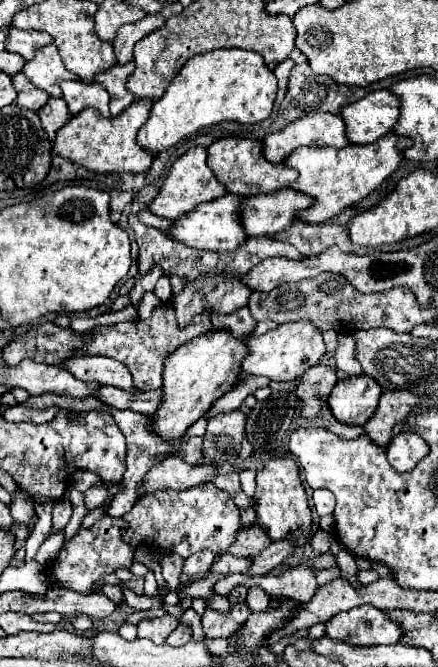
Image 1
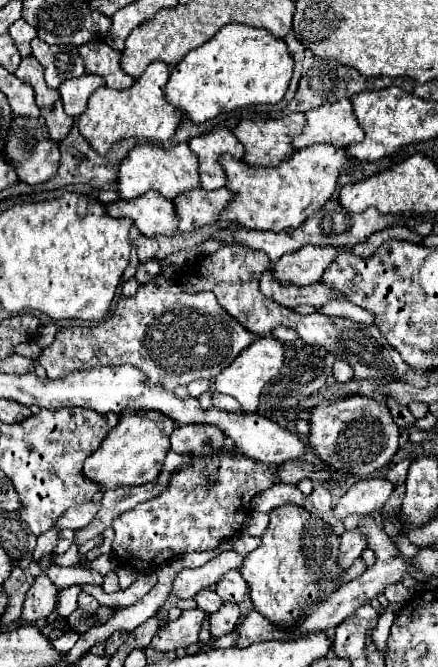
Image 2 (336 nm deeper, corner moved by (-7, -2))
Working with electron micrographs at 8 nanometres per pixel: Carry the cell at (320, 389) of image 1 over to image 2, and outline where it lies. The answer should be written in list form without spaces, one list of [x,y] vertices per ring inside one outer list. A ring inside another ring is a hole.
[[[336,361],[336,363],[334,363],[334,369],[332,369],[332,375],[336,377],[336,381],[346,383],[346,381],[352,379],[354,371],[350,369],[350,365],[346,365],[346,361]]]

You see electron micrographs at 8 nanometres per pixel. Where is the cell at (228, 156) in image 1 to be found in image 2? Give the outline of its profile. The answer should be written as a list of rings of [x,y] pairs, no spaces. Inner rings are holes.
[[[222,127],[208,135],[192,137],[188,141],[188,145],[200,161],[200,167],[198,167],[200,183],[202,183],[202,189],[206,189],[206,191],[226,187],[228,179],[226,179],[226,171],[220,163],[220,157],[224,153],[230,153],[234,159],[242,159],[242,155],[244,155],[242,143],[236,139],[236,135],[228,127]]]

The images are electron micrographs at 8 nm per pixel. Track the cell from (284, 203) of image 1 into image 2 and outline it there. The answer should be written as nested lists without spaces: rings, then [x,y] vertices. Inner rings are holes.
[[[226,187],[218,191],[192,189],[190,193],[180,193],[174,197],[174,205],[178,205],[182,233],[200,231],[206,225],[218,225],[220,215],[230,201],[234,201],[234,193]]]

